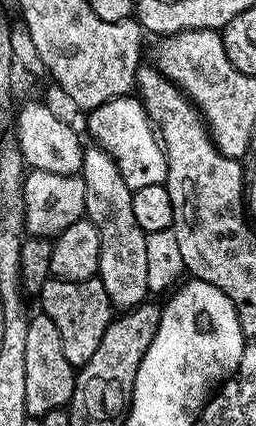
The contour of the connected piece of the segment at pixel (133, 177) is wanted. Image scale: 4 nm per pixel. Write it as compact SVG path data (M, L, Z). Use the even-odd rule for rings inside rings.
M136 95L120 96L111 102L103 102L103 106L88 109L89 132L94 136L96 147L102 148L119 166L119 174L123 174L123 182L132 192L143 190L143 186L164 184L167 178L167 158L165 149L145 113Z

